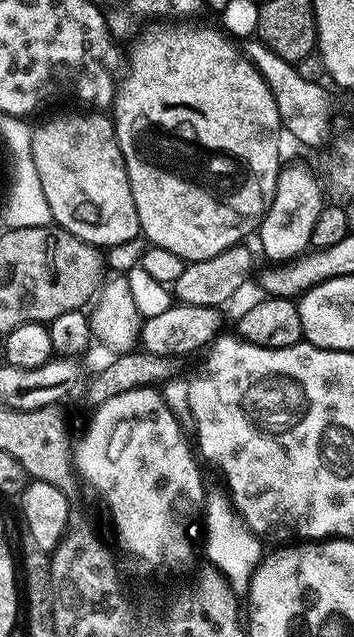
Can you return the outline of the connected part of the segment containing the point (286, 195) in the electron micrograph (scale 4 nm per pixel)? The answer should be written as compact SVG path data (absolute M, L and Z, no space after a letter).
M286 165L278 174L274 200L256 232L256 239L262 242L262 251L271 259L271 264L283 265L306 254L310 247L312 228L316 225L316 217L320 217L324 206L323 184L319 183L314 180L312 172L305 171L302 167Z

